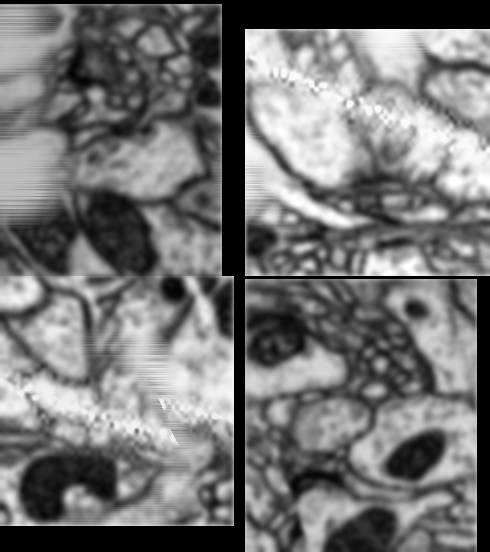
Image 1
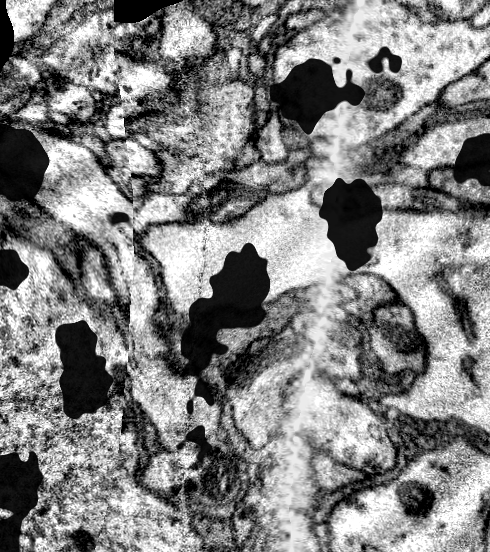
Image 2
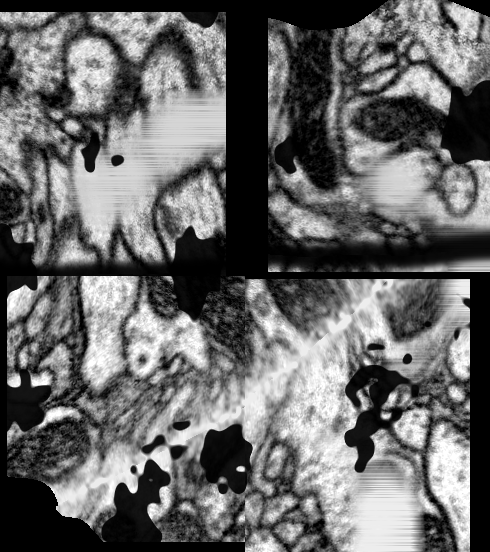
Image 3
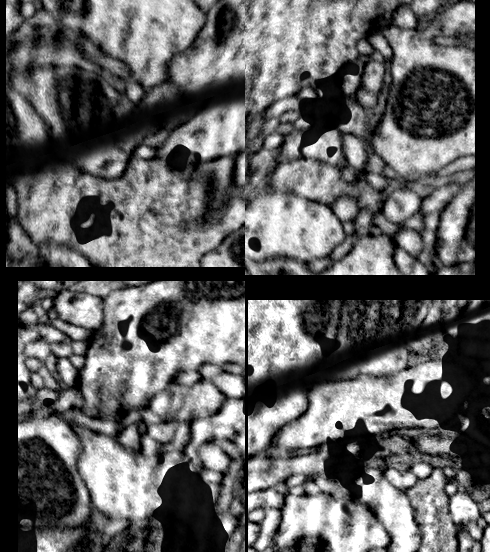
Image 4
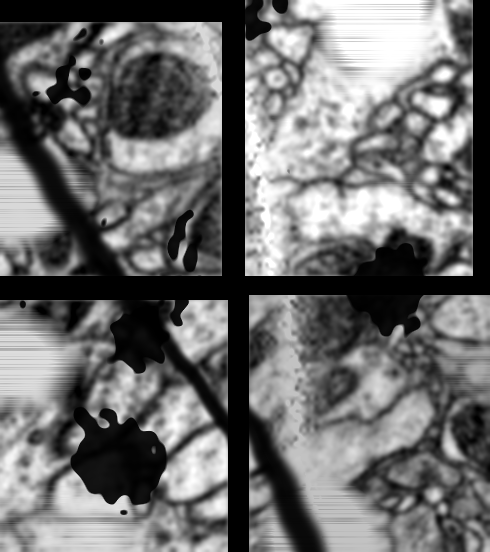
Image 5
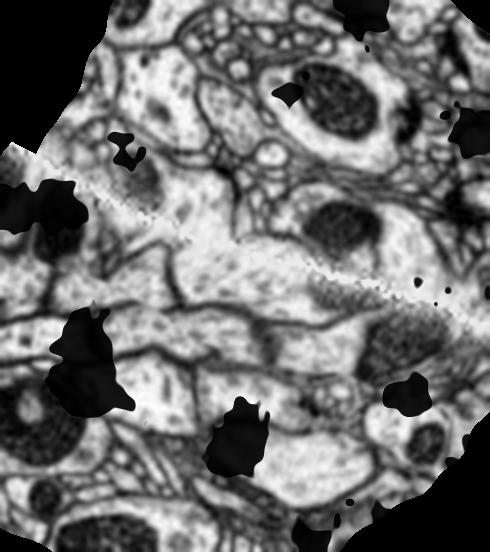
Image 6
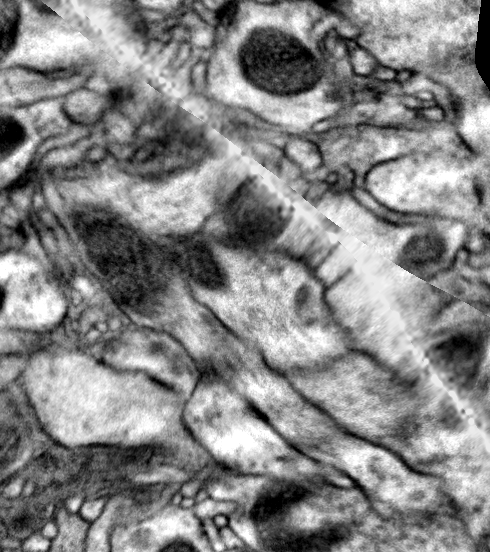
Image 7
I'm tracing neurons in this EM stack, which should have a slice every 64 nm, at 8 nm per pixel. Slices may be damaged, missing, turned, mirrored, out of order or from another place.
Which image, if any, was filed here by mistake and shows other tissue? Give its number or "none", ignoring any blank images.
2

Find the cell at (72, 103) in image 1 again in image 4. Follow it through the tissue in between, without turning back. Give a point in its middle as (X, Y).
(203, 398)

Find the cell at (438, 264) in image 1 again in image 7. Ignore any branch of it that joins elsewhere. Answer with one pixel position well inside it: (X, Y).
(208, 508)

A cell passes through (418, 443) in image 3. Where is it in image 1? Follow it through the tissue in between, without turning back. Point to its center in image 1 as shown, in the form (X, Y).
(154, 41)

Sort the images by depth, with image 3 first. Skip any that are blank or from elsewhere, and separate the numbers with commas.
3, 5, 4, 7, 6, 1

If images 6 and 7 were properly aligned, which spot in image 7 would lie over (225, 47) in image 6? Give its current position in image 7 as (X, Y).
(396, 98)

